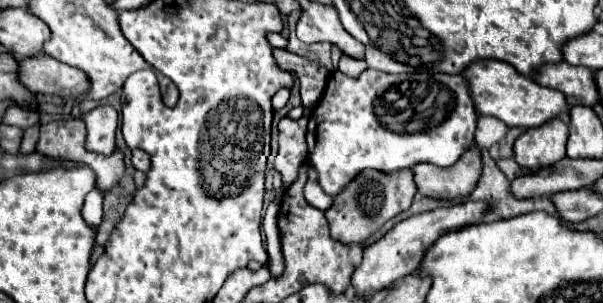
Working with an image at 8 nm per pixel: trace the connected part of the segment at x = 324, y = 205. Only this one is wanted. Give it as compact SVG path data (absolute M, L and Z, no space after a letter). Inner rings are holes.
M310 167L310 171L308 171L308 183L304 187L304 197L312 207L316 207L320 211L326 211L332 205L332 197L326 195L322 191L322 187L318 185L318 175L316 175L314 167Z

